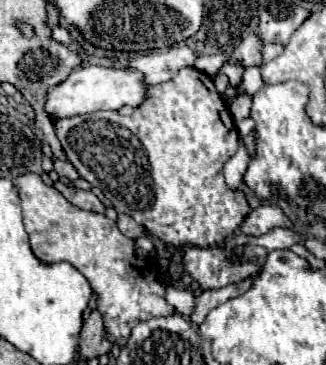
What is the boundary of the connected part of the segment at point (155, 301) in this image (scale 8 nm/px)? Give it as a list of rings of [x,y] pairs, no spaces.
[[[26,172],[18,176],[16,186],[32,252],[46,264],[60,260],[70,262],[88,278],[92,290],[98,294],[98,310],[104,316],[106,332],[114,344],[124,346],[138,322],[170,316],[174,312],[164,298],[166,288],[158,280],[156,266],[148,260],[136,258],[134,240],[124,236],[114,220],[104,214],[76,208],[54,186],[46,186],[38,174]]]

